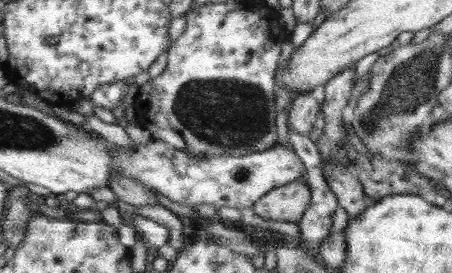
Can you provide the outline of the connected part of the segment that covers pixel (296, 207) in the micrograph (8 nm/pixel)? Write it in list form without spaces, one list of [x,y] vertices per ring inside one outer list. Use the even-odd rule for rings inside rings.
[[[304,180],[277,186],[260,198],[252,210],[268,220],[298,223],[311,202],[311,188]]]

